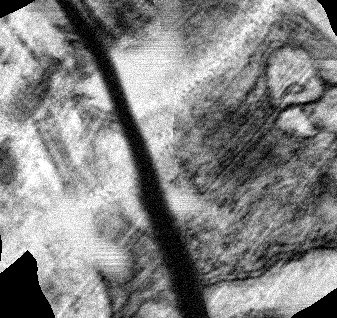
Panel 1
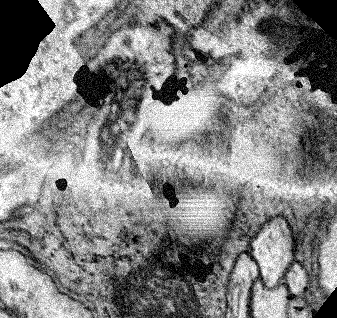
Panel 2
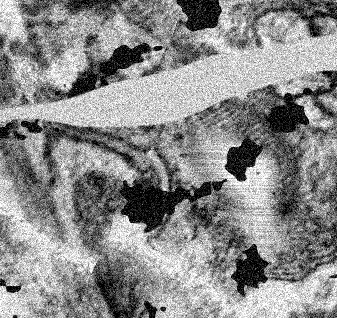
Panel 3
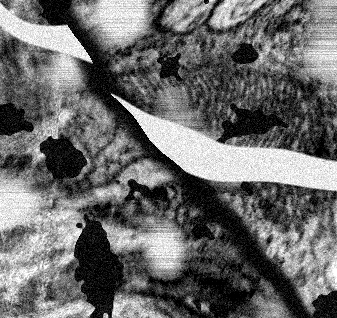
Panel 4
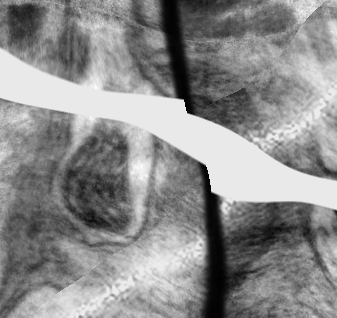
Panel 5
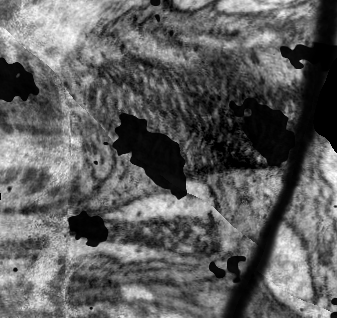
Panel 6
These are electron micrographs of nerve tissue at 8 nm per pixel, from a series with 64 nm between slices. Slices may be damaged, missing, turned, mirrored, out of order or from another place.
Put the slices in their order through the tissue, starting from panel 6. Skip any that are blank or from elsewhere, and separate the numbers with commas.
6, 4, 5, 2, 3, 1

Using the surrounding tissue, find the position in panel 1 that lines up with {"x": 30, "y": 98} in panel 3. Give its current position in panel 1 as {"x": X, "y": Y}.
{"x": 68, "y": 100}

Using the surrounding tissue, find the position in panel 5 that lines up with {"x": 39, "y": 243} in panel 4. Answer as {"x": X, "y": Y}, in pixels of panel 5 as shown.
{"x": 94, "y": 5}

